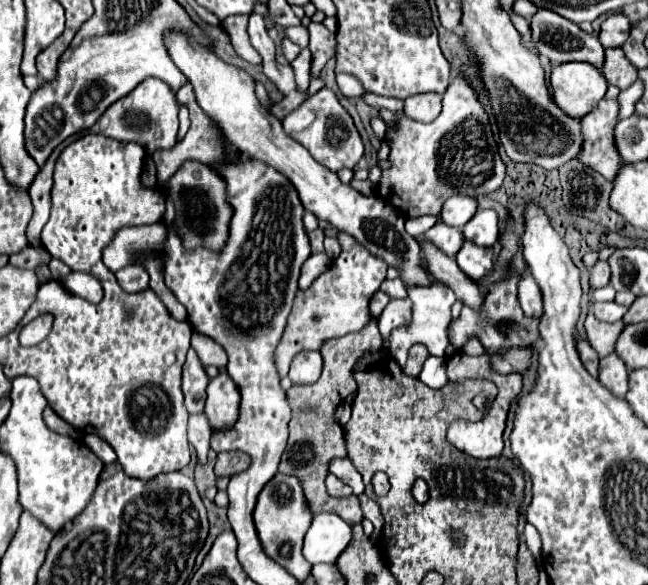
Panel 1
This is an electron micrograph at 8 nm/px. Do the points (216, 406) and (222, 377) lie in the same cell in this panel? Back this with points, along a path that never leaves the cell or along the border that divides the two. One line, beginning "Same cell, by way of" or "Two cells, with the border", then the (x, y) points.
Same cell, by way of (215, 390)

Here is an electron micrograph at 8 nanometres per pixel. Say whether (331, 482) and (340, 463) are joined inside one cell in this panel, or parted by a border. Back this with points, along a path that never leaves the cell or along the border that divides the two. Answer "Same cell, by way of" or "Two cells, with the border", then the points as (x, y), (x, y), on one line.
Two cells, with the border (348, 457), (334, 459), (329, 466), (330, 475), (335, 475), (341, 482), (350, 486), (353, 498), (358, 498)

